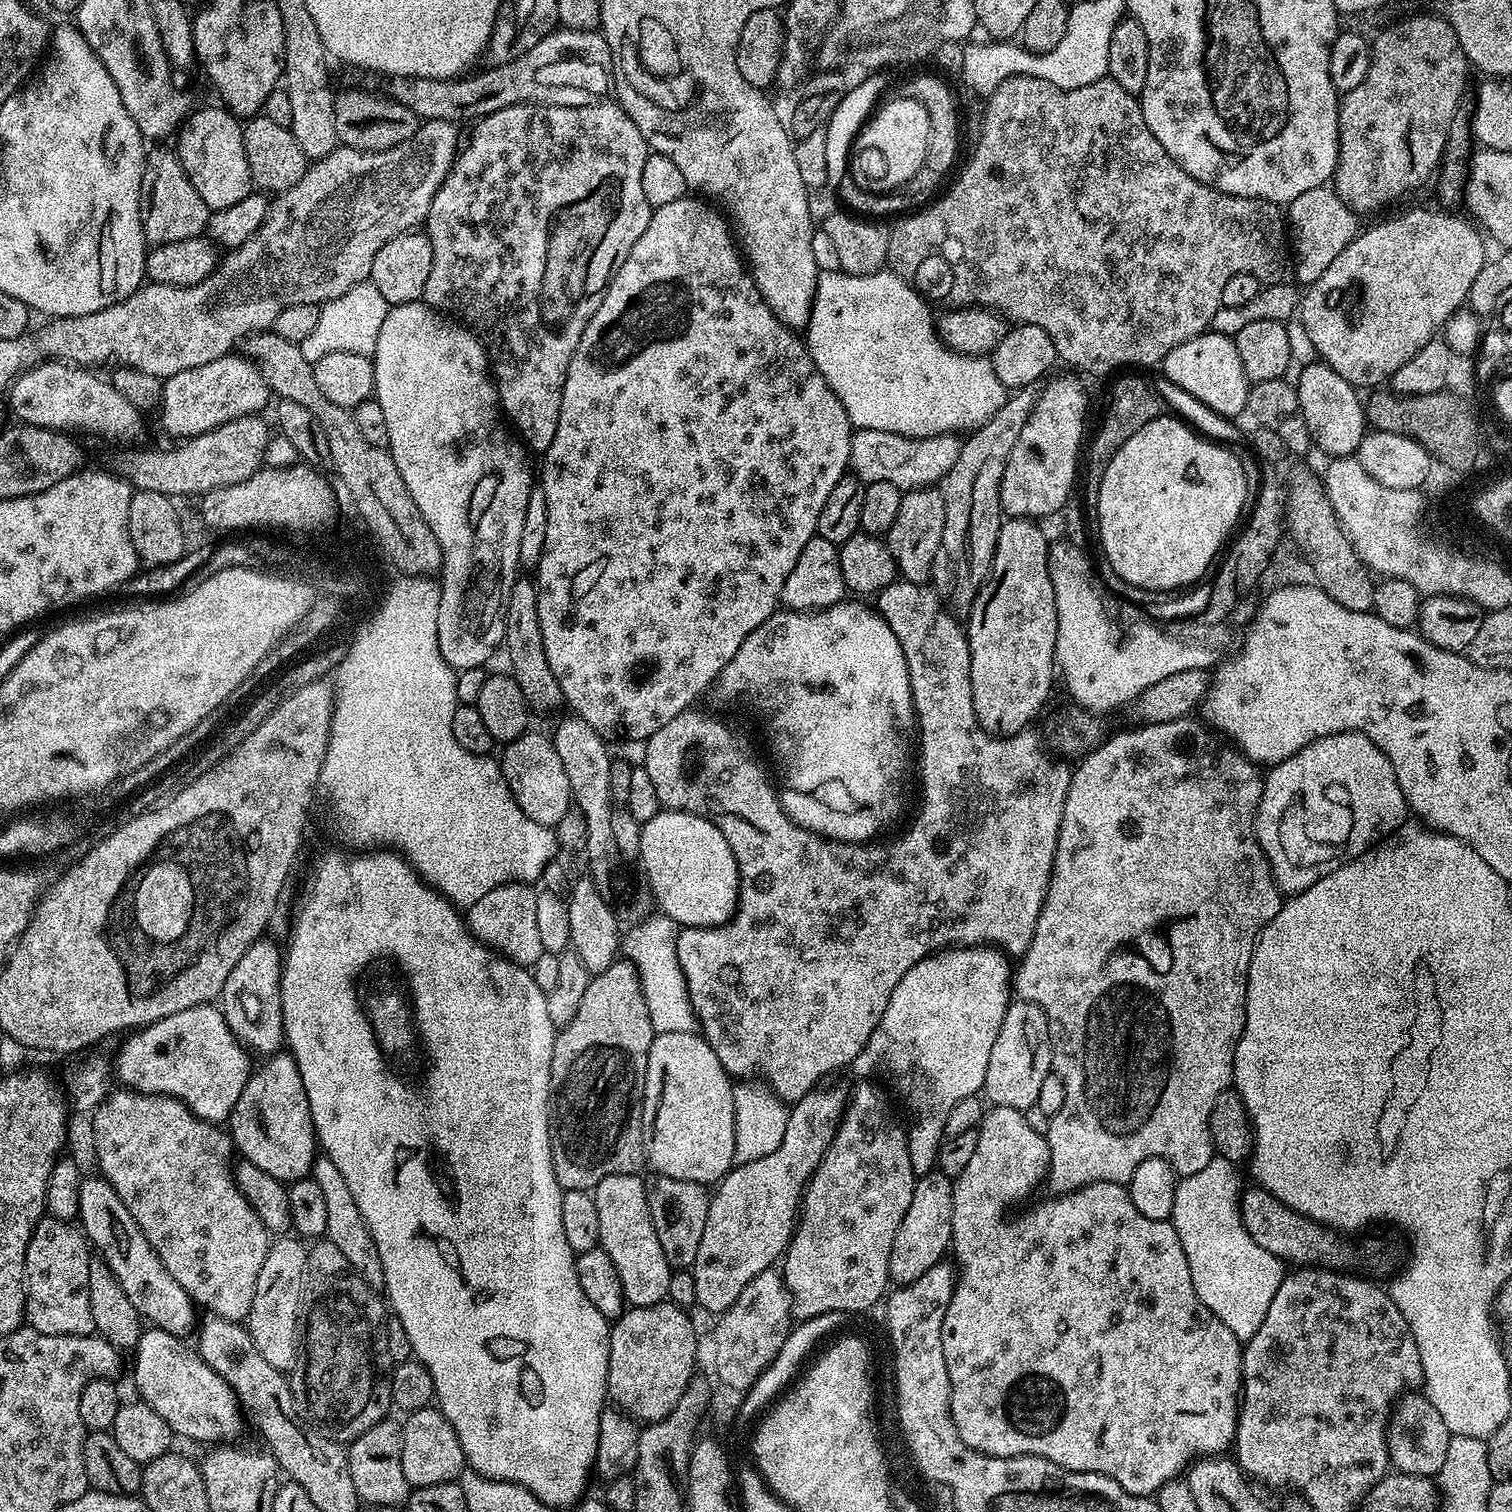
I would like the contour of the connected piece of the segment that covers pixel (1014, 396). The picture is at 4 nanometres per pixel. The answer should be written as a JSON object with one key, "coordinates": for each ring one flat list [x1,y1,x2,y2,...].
{"coordinates":[[1035,387,1015,389,1006,403,985,424,975,429,967,437,969,440,961,443,958,462,954,462,942,481,946,526,942,526,942,542,938,546,938,554,934,554,930,584,953,613,964,614,971,609,981,584,992,568,1002,523,1002,474,1006,470,1010,450,1014,450,1014,442,1018,442,1018,434,1022,434,1022,426,1036,405,1037,395]]}

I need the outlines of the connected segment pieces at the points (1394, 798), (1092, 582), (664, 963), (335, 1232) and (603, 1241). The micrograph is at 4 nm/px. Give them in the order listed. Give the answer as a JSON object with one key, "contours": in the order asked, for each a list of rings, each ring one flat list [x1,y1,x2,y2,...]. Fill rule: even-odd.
{"contours":[[[1339,732,1321,740,1315,740,1313,744,1308,744,1298,754,1275,765,1269,772,1272,773,1264,776,1264,793,1256,811,1254,827,1256,841,1260,843,1260,848,1263,850,1265,858,1268,859,1269,866,1272,867,1272,877,1276,880,1276,886,1284,894,1295,894,1306,890,1310,886,1314,886,1314,882,1318,882,1318,878,1326,878,1326,874,1338,870,1338,866,1348,864,1356,856,1363,856,1373,844,1395,832,1410,816,1408,803,1404,801,1404,795,1398,786,1398,778,1394,774,1394,766,1390,766,1390,758,1386,754,1382,754,1382,750,1378,750,1378,746,1374,746,1374,742,1370,742,1369,737,1360,732]],[[1056,542,1048,550,1048,573,1050,582,1054,582,1054,602,1058,606,1058,638,1056,639,1056,668,1064,675,1064,682,1068,686,1068,692,1077,700,1079,707,1089,714,1105,714,1115,708,1131,705,1133,700,1139,698,1146,689,1154,686,1154,682,1162,682,1162,678,1170,678,1170,674,1182,674,1182,670,1194,670,1195,668,1211,669,1212,652,1204,652,1204,648,1188,648,1188,644,1176,644,1176,652,1164,652,1154,654,1152,666,1148,664,1134,664,1122,658,1124,648,1116,642,1102,642,1102,602,1098,590,1098,573,1092,569,1088,561,1085,549,1078,544]],[[649,914,643,920,633,923,633,928,623,933,620,952,632,961,640,974,642,994,646,998,646,1010,650,1010,653,1033,679,1030,693,1031,697,1027,692,1003,688,1000,686,978,678,966,676,939,681,925,663,914]],[[323,1154,317,1155,316,1161,312,1163,310,1178,318,1182,322,1194,326,1194,326,1239,338,1246,339,1252,348,1259,362,1282,366,1282,371,1288,383,1289,382,1258,378,1258,378,1246,374,1246,374,1238,362,1218,362,1213,358,1211,354,1194,350,1194,350,1186,346,1186,346,1178,342,1178,338,1166,334,1166,334,1162,330,1162,330,1158]],[[610,1174,610,1178,602,1178,594,1189,598,1206,599,1247,606,1250,622,1282,625,1301,633,1308,665,1303,674,1271,662,1254,662,1245,651,1220,647,1187,640,1179,639,1175]]]}

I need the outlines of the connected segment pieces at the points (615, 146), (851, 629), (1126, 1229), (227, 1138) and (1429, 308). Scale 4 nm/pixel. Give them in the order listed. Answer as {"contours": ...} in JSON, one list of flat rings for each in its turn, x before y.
{"contours":[[[593,102,586,106,554,106,553,104,515,104,502,110,482,116,475,121,472,137,468,145,459,149,452,162,452,169,434,194,426,221,426,235,432,247,430,278,426,278,426,290,423,303,438,308,445,314,451,314,461,324,475,332,488,353,490,375,500,395,500,408,507,423,518,433,519,439,533,453,543,454,554,442,554,430,558,430,558,414,562,410,562,390,566,382,566,370,570,370,570,358,600,305,600,297,611,282,612,276,622,261,630,254,634,242,646,234,650,218,654,211,652,204,646,202,646,193,642,191,642,166,650,149,644,136,634,126,632,119,621,110,619,103]],[[845,598,839,604,832,604,819,612,794,612,791,610,777,610,773,616,766,618,766,622,762,622,762,626,758,626,756,630,751,632,746,638,746,642,742,642,742,646,738,646,738,654,734,654,734,658,730,658,730,662,726,662,726,666,720,672,714,683,714,692,720,700,725,700,728,704,749,704,756,712,764,715,764,720,768,723,768,740,772,743,772,752,776,755,776,764,780,767,780,784,778,780,778,795,780,805,784,807,784,813,794,821,798,826,802,826,811,832,817,832,819,836,823,836,826,840,844,840,847,844,858,844,861,842,871,841,887,824,892,824,900,816,900,811,904,808,904,779,908,776,908,771,914,768,914,733,917,731,916,726,916,708,912,705,912,687,910,686,910,674,906,666,906,654,902,650,902,642,898,642,898,638,894,636,894,630,890,630,890,626,880,617,880,613,875,607,868,608,856,598]],[[992,1106,985,1111,984,1117,980,1120,980,1126,976,1129,978,1134,978,1147,974,1150,974,1155,970,1158,970,1163,966,1165,966,1170,955,1177,952,1189,954,1190,954,1222,952,1223,952,1243,951,1251,956,1252,955,1263,958,1265,958,1275,956,1277,956,1289,950,1298,950,1306,946,1306,946,1322,942,1322,942,1354,946,1354,946,1370,950,1370,950,1390,952,1391,952,1421,954,1426,958,1426,958,1434,962,1442,966,1442,968,1448,976,1452,984,1452,988,1456,1041,1456,1066,1470,1075,1472,1097,1472,1103,1476,1114,1478,1118,1486,1122,1486,1130,1494,1135,1496,1151,1497,1166,1482,1177,1479,1197,1458,1224,1454,1233,1447,1236,1439,1236,1413,1240,1410,1240,1394,1244,1383,1242,1374,1242,1342,1219,1318,1210,1311,1205,1304,1198,1298,1194,1290,1194,1282,1190,1278,1190,1266,1186,1262,1186,1250,1182,1250,1182,1242,1178,1238,1178,1230,1174,1230,1171,1220,1155,1220,1154,1218,1142,1218,1138,1210,1134,1207,1134,1202,1130,1202,1130,1194,1127,1187,1114,1182,1094,1182,1086,1184,1082,1188,1077,1188,1075,1192,1065,1192,1053,1195,1052,1200,1045,1202,1041,1208,1032,1208,1025,1216,1020,1216,1017,1220,1007,1220,1008,1207,1015,1200,1020,1200,1036,1183,1043,1181,1048,1174,1048,1141,1038,1130,1030,1127,1030,1122,1022,1112,1014,1110,1010,1106]],[[109,1091,90,1116,99,1171,114,1186,118,1198,126,1202,126,1210,134,1214,134,1222,162,1258,162,1266,174,1274,174,1282,201,1309,227,1320,247,1321,254,1286,258,1286,258,1270,266,1262,270,1234,236,1185,231,1135,213,1121,198,1118,172,1096,116,1091]],[[1412,208,1373,228,1365,227,1326,267,1322,276,1307,285,1298,318,1310,334,1317,357,1338,370,1353,388,1372,390,1383,385,1380,384,1383,380,1384,383,1391,381,1394,370,1398,370,1402,362,1410,362,1410,358,1414,358,1426,342,1433,340,1453,312,1459,311,1467,301,1474,278,1484,269,1486,255,1485,237,1465,220,1444,212,1431,212,1428,208]]]}

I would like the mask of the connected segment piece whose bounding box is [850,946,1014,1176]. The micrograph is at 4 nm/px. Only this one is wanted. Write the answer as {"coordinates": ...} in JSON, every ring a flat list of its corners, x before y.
{"coordinates":[[953,946,933,952,931,956,919,960,914,966,910,966,910,970,906,970,906,974,902,974,902,982,898,982,898,986,894,986,894,992,890,994,890,1002,886,1002,886,1014,882,1014,870,1042,866,1042,864,1051,858,1053,850,1065,851,1071,856,1071,860,1078,885,1080,900,1095,901,1102,912,1111,916,1125,907,1129,908,1149,910,1150,912,1169,916,1171,917,1176,924,1176,936,1168,936,1155,940,1149,940,1141,945,1137,944,1127,946,1126,946,1118,950,1118,950,1110,954,1110,954,1106,958,1106,958,1102,962,1098,977,1095,983,1089,986,1078,986,1062,990,1062,990,1049,994,1047,994,1038,998,1038,1002,1018,1010,1003,1008,992,1010,996,1010,985,1014,980,1014,972,1010,964,1008,968,1008,963,1010,963,1009,957,995,946]]}

